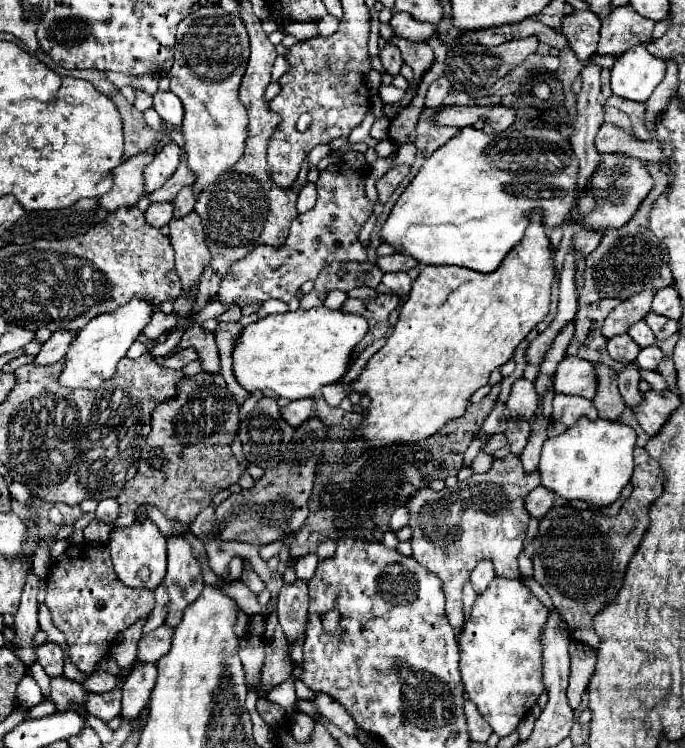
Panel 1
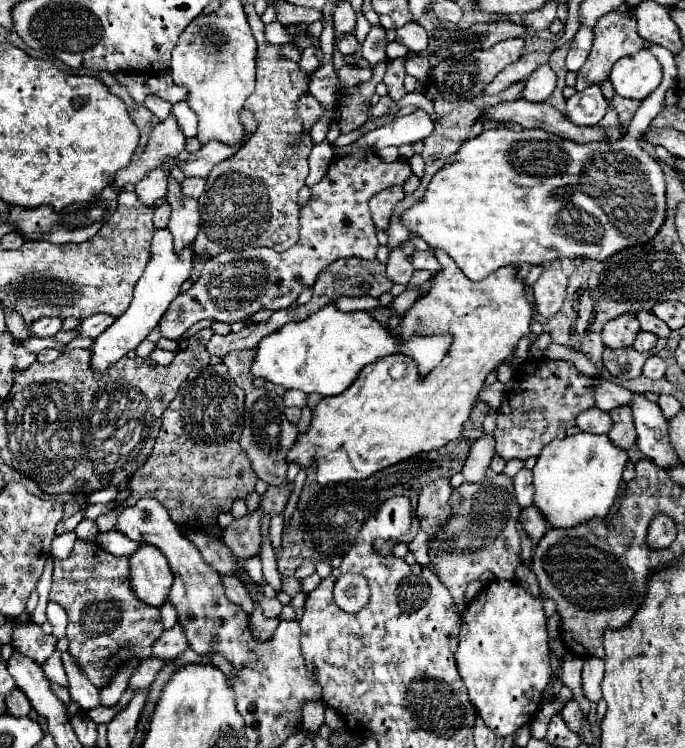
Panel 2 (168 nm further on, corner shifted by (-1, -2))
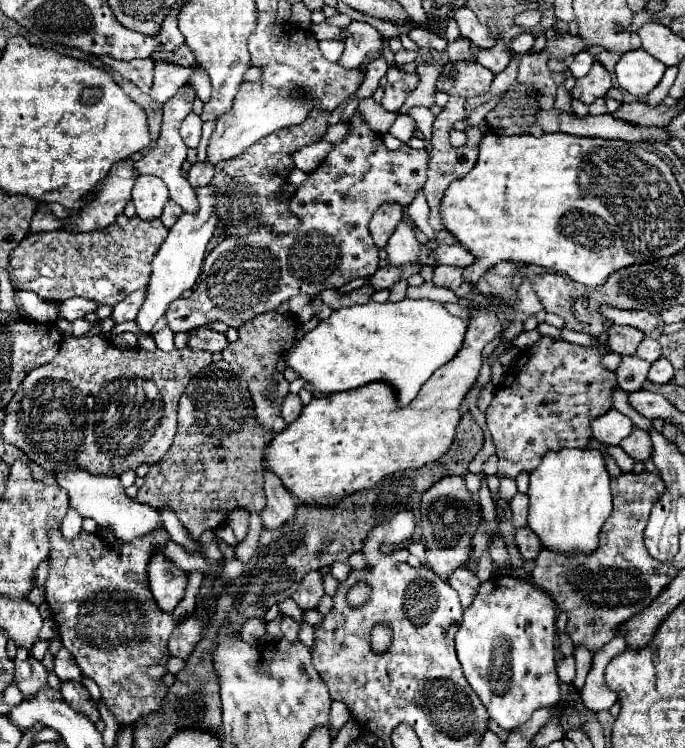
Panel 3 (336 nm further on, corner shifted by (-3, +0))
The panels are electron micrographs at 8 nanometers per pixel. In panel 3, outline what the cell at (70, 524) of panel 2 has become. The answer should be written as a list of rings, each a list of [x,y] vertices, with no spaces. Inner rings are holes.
[[[220,360],[198,372],[186,386],[178,404],[178,432],[160,462],[148,466],[138,500],[172,510],[178,520],[200,538],[204,530],[216,530],[234,508],[262,512],[264,496],[264,448],[268,438],[256,424],[254,404],[246,384]]]

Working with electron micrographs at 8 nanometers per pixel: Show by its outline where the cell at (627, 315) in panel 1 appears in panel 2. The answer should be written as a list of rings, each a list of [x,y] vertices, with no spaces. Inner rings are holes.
[[[624,314],[610,320],[602,330],[602,340],[608,348],[630,348],[640,332],[640,324],[634,314]]]

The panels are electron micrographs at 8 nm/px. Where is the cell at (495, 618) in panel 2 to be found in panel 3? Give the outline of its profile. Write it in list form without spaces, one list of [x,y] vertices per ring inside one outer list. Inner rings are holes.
[[[494,576],[488,582],[484,582],[474,602],[464,610],[464,620],[460,624],[460,630],[456,632],[458,660],[472,690],[486,706],[490,720],[508,732],[520,728],[532,716],[534,710],[552,706],[554,702],[560,700],[556,658],[554,658],[554,644],[556,644],[554,622],[556,622],[556,608],[552,604],[552,598],[534,584],[512,576]]]

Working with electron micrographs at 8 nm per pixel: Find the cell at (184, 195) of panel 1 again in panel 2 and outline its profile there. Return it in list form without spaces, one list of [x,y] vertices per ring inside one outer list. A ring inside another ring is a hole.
[[[186,178],[182,182],[182,192],[188,198],[198,198],[204,192],[204,186],[206,186],[206,180],[204,178]]]

